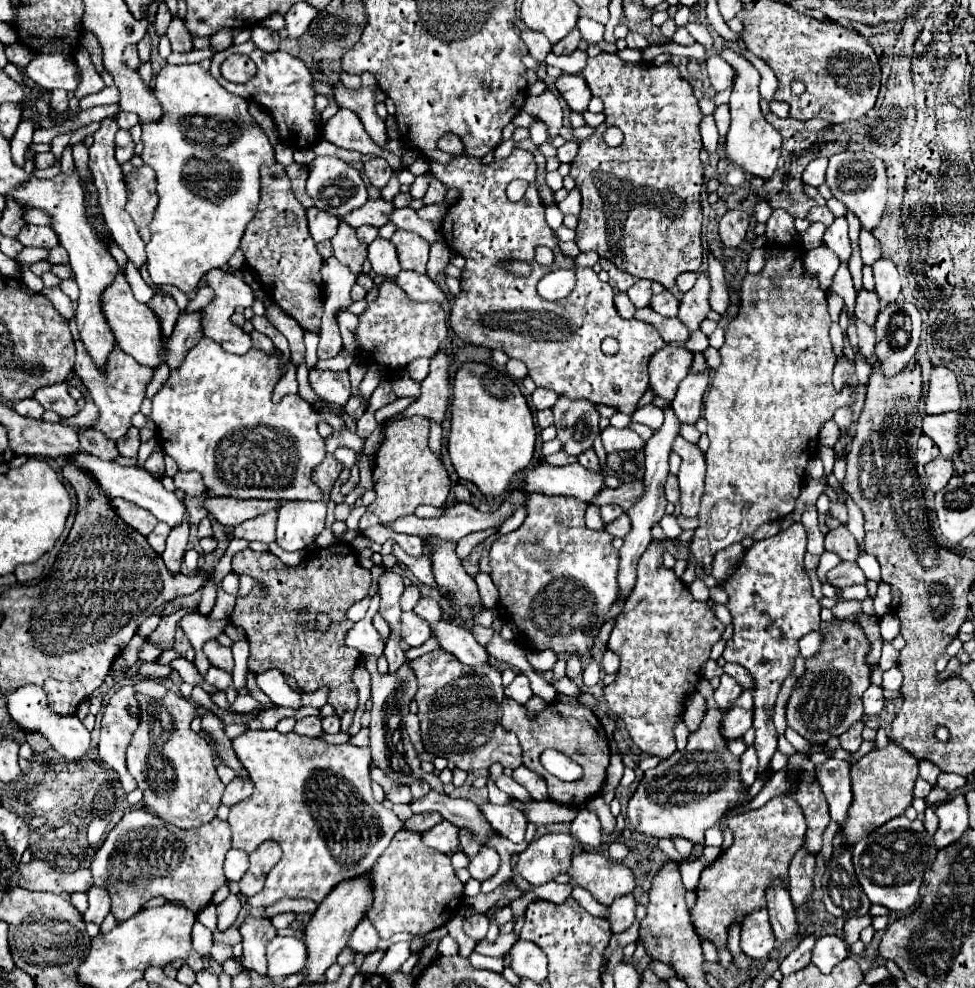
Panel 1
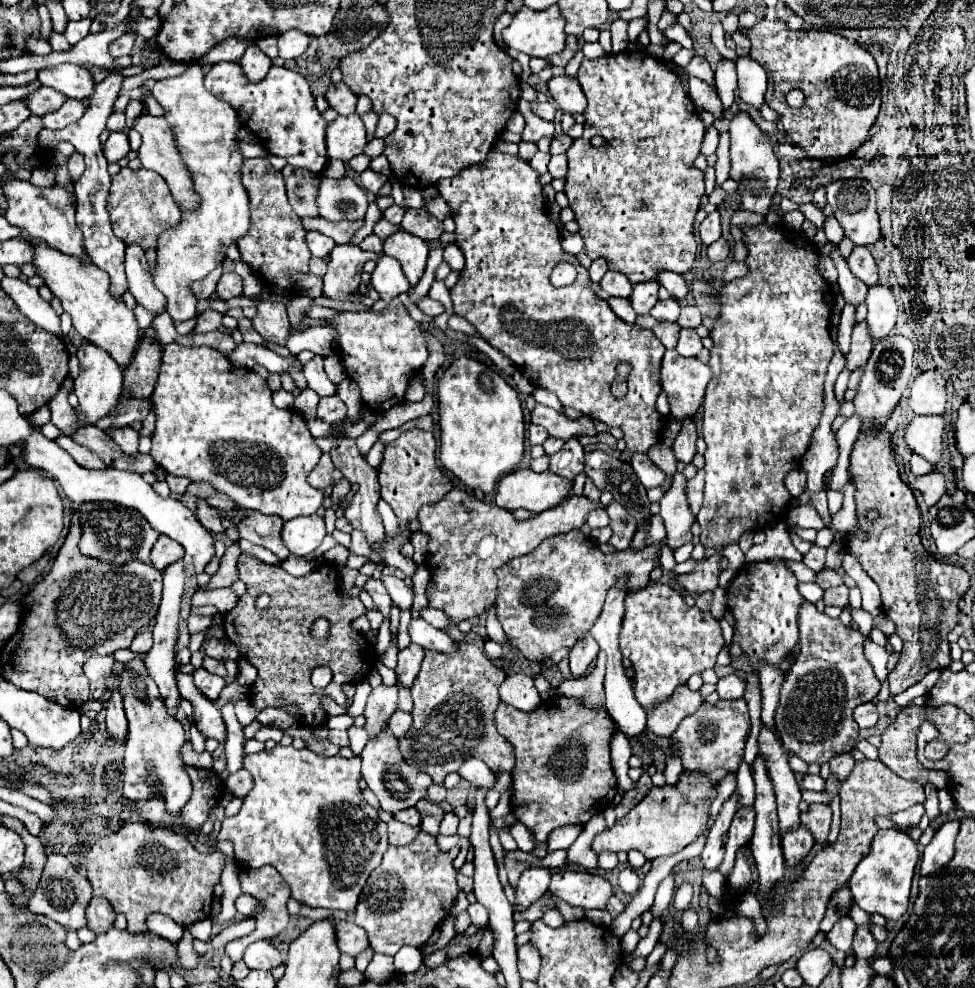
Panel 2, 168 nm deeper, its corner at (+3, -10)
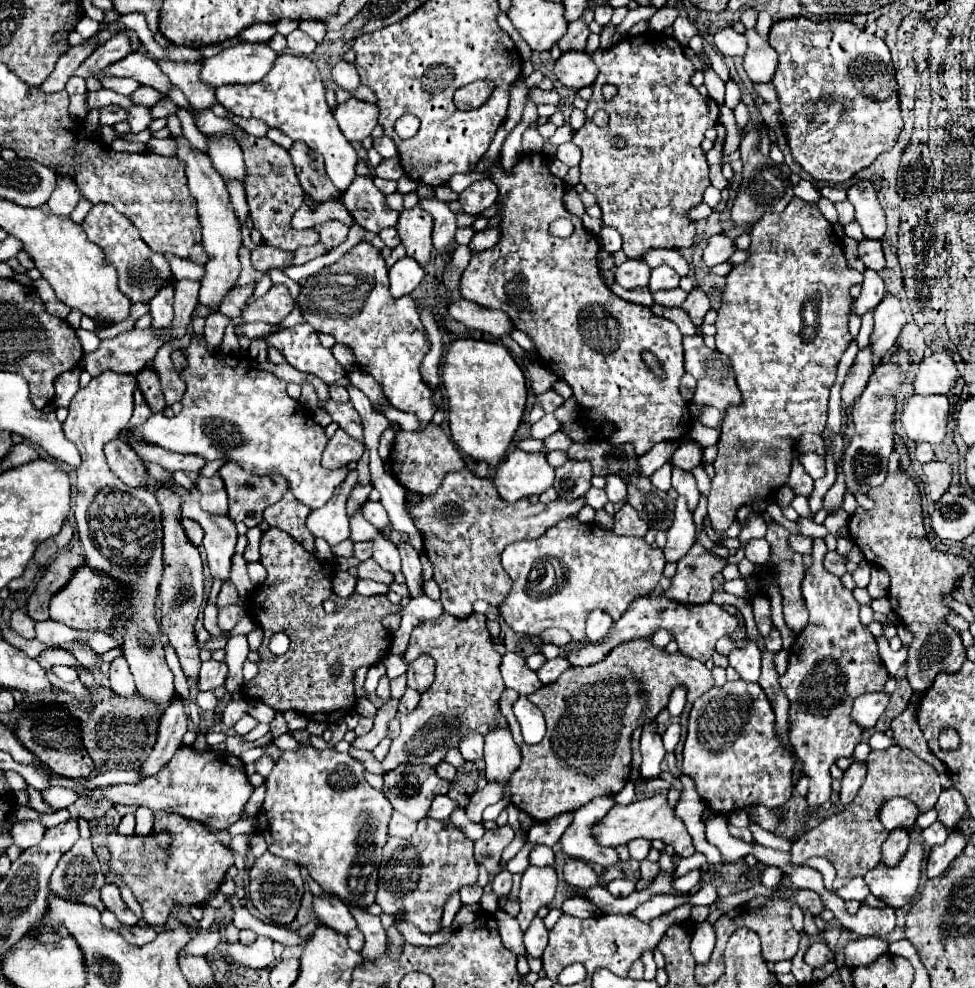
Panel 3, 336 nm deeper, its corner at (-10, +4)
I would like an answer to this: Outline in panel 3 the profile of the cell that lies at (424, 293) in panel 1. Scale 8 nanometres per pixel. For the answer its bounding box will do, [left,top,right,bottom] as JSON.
[449,299,515,339]

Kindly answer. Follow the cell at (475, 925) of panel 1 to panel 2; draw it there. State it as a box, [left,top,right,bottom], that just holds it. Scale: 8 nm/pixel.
[468,903,488,927]

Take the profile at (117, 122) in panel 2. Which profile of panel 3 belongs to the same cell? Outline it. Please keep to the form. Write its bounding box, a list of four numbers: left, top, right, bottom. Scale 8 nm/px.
[131,87,163,105]

